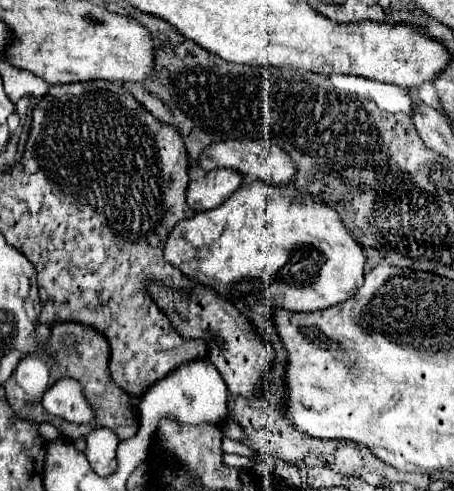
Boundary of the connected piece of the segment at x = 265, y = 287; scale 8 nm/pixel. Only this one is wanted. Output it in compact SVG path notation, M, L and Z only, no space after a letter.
M248 182L248 184L242 184L220 208L198 212L194 218L178 222L174 226L174 230L170 232L170 236L168 236L168 242L164 246L164 256L184 276L188 276L192 280L198 280L204 286L214 288L224 298L230 298L230 300L234 300L234 298L240 298L240 300L256 300L256 302L266 304L270 308L284 308L284 310L292 310L292 312L314 312L314 310L330 308L334 304L340 304L340 302L350 300L356 294L356 290L364 284L364 262L366 262L360 244L352 238L350 230L344 226L344 222L340 220L338 212L332 206L318 204L310 194L300 194L292 184L288 184L288 186L270 186L266 182Z

